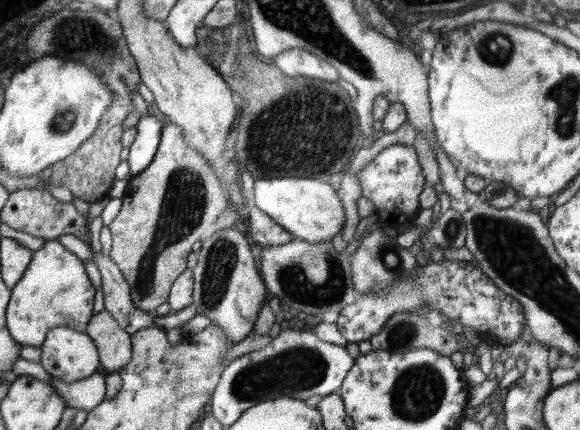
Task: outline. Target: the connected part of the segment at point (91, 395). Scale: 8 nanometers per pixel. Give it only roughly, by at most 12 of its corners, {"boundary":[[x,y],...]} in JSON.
{"boundary":[[105,376],[51,378],[65,406],[91,412],[105,400]]}

